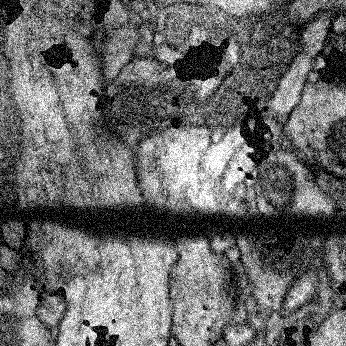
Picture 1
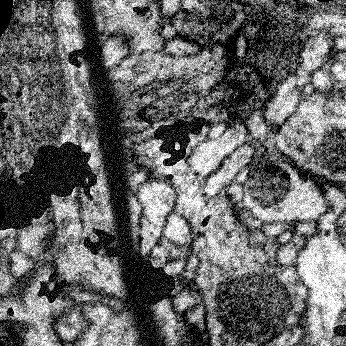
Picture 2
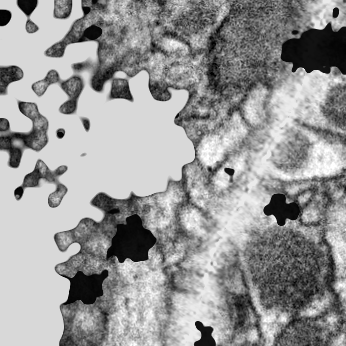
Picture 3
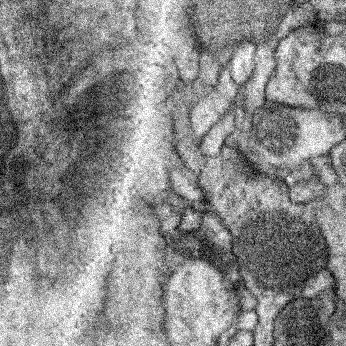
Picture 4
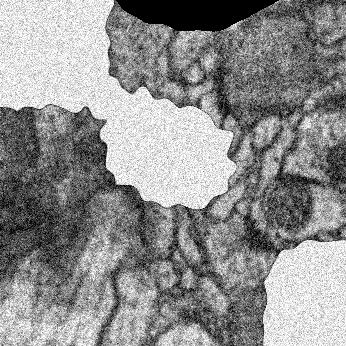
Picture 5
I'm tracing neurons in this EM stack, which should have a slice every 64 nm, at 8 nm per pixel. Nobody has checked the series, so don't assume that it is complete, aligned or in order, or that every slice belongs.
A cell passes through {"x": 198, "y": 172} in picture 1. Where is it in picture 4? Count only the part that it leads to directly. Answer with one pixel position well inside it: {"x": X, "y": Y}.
{"x": 276, "y": 254}

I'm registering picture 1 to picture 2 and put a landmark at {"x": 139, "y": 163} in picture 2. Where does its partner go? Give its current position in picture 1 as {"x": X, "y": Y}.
{"x": 161, "y": 177}

